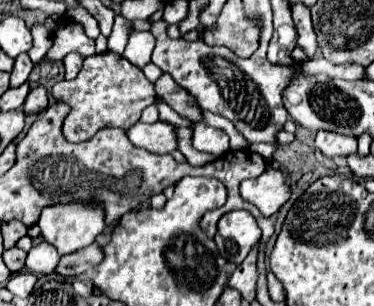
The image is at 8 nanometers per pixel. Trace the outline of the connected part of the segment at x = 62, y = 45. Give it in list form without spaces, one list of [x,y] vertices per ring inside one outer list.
[[[72,19],[58,21],[58,29],[52,33],[52,47],[44,55],[42,61],[60,61],[68,53],[78,53],[82,57],[94,55],[94,41],[86,37],[80,23]]]

